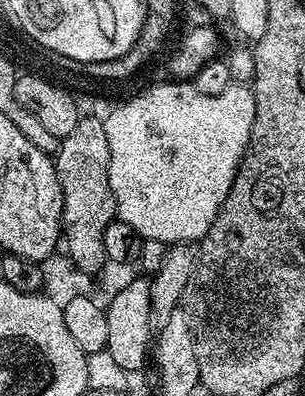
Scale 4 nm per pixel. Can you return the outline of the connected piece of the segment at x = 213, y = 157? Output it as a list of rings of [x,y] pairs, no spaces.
[[[188,82],[174,84],[156,84],[153,88],[141,91],[144,100],[164,100],[164,106],[154,106],[154,120],[146,120],[146,128],[160,126],[170,128],[164,132],[142,132],[146,128],[126,128],[134,132],[106,132],[110,138],[110,190],[114,194],[116,214],[126,226],[134,226],[144,240],[162,242],[166,245],[187,244],[203,240],[210,230],[236,172],[240,169],[240,159],[248,149],[248,139],[254,126],[254,98],[251,87],[233,83],[231,88],[222,90],[222,94],[207,96],[198,94],[198,90]]]

